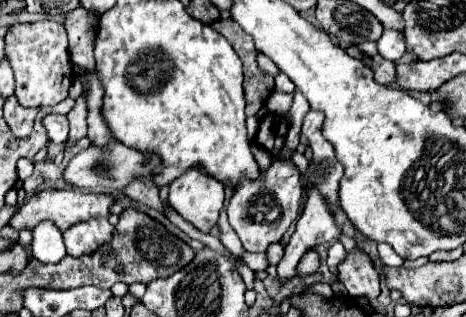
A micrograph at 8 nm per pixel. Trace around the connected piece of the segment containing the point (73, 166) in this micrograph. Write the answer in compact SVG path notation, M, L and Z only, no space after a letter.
M119 144L117 148L107 148L107 152L99 152L99 148L93 148L89 146L87 150L79 152L77 156L73 156L69 160L69 164L65 166L63 170L63 178L69 186L73 186L75 190L83 192L91 192L95 190L97 186L101 188L115 188L115 190L121 190L125 184L129 184L131 180L135 178L147 178L147 180L153 180L155 176L155 168L159 168L159 158L155 154L141 154L139 150L135 148L127 148L123 144Z

